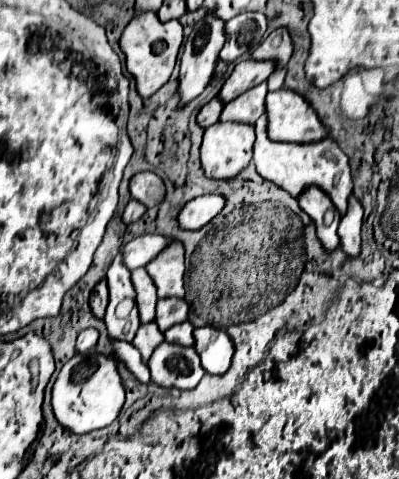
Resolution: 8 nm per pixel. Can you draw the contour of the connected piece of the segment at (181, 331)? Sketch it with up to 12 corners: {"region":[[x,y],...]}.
{"region":[[179,323],[165,331],[165,341],[191,347],[193,325]]}

